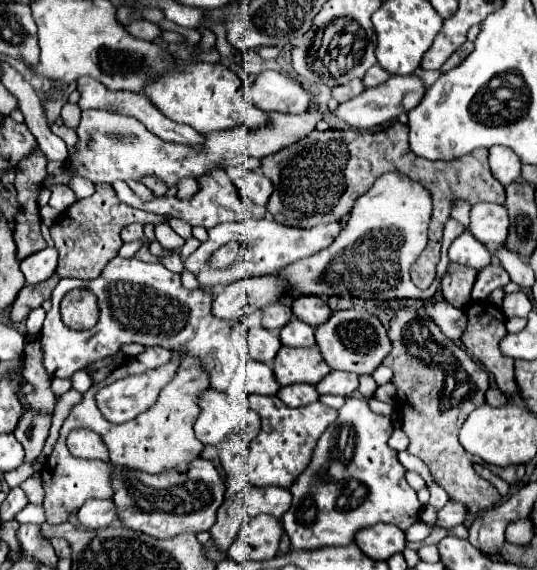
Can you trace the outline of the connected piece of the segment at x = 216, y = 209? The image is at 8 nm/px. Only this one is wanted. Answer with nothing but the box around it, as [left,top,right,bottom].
[112,169,264,227]

